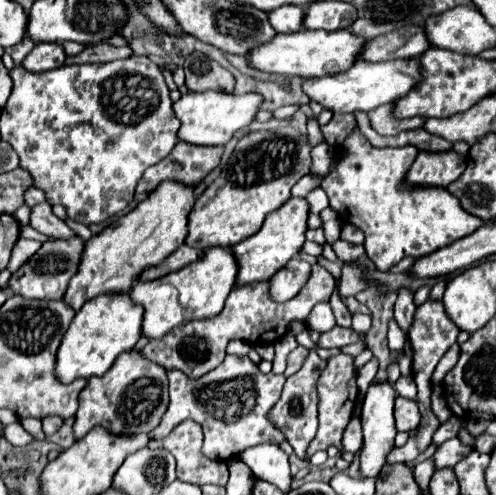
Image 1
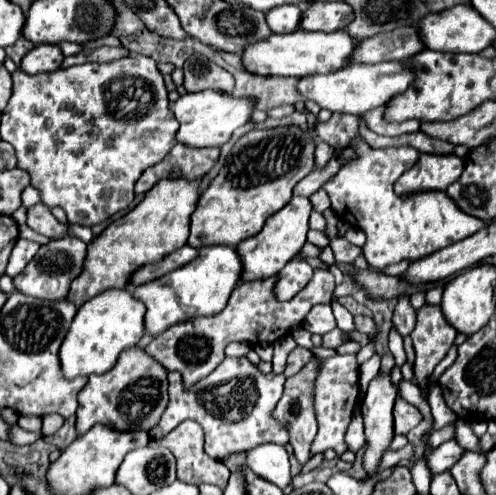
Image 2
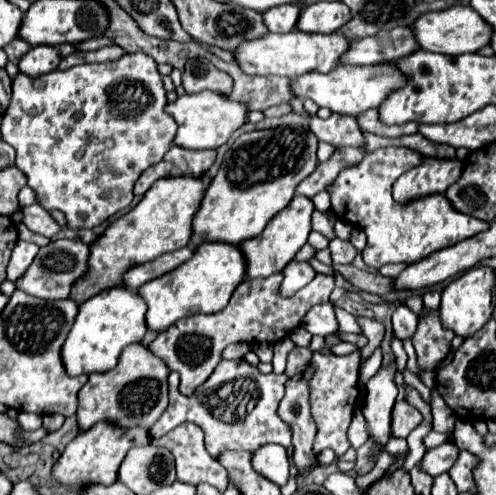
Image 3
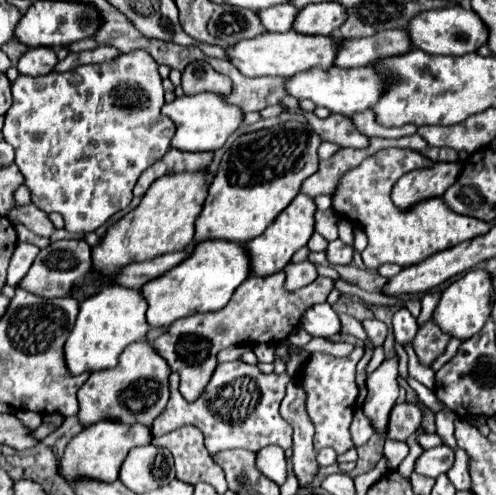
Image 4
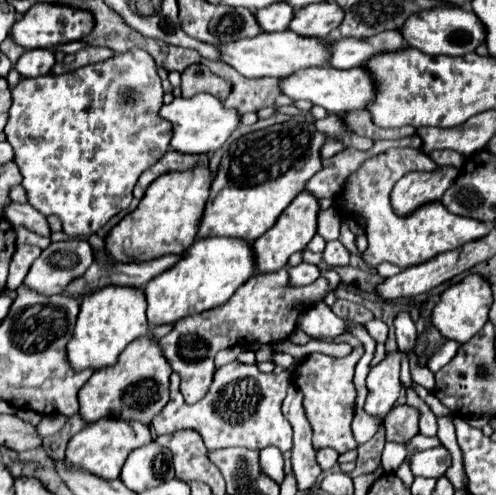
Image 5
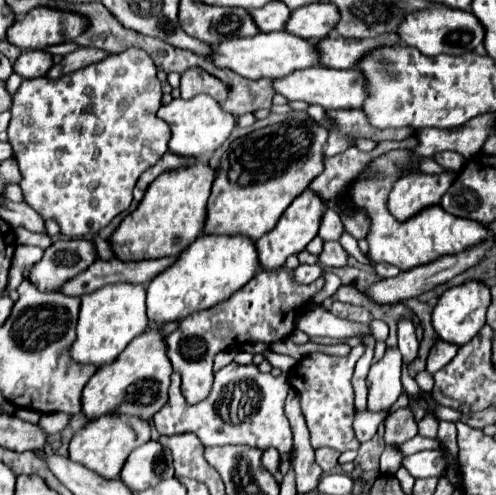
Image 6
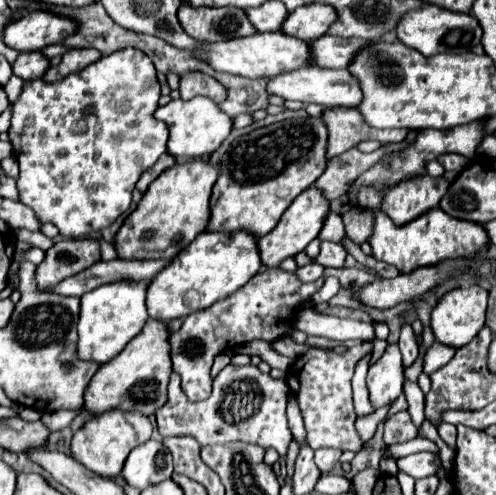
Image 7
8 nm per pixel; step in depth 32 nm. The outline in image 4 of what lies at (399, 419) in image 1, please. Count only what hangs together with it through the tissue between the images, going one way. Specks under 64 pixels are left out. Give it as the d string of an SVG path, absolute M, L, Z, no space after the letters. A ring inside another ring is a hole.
M402 402L396 404L390 412L390 422L388 422L388 438L394 440L406 440L422 422L422 412L418 406Z

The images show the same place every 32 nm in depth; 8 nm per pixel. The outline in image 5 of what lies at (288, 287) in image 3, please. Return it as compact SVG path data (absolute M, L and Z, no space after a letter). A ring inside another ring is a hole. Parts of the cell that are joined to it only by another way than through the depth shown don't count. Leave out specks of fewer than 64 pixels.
M302 262L298 266L288 266L288 276L290 276L288 284L296 288L296 286L312 284L320 276L320 272L318 272L318 266L308 264L308 262Z

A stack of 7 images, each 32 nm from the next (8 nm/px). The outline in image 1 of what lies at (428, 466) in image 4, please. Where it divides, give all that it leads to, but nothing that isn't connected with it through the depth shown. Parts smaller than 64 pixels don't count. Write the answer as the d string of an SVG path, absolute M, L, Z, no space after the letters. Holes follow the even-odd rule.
M452 438L448 442L444 442L442 446L438 446L438 450L434 452L434 460L436 460L436 468L446 468L446 466L454 466L458 464L464 456L468 456L470 452L474 452L472 446L460 442L458 438Z

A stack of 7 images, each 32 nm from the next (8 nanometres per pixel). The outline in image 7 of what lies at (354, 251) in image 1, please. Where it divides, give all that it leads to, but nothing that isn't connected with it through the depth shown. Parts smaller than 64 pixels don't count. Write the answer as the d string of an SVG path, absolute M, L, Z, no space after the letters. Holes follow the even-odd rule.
M322 242L322 252L316 256L316 262L322 266L330 266L330 268L340 268L344 266L346 260L346 250L336 244L336 242Z

